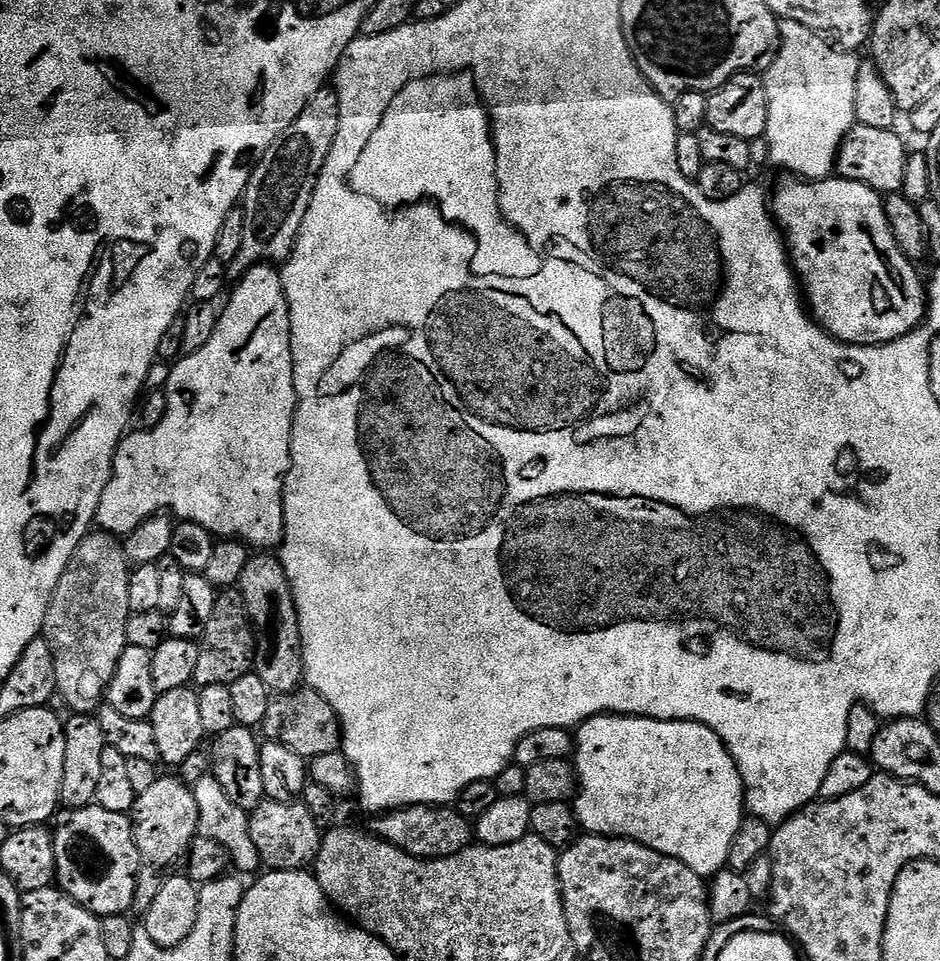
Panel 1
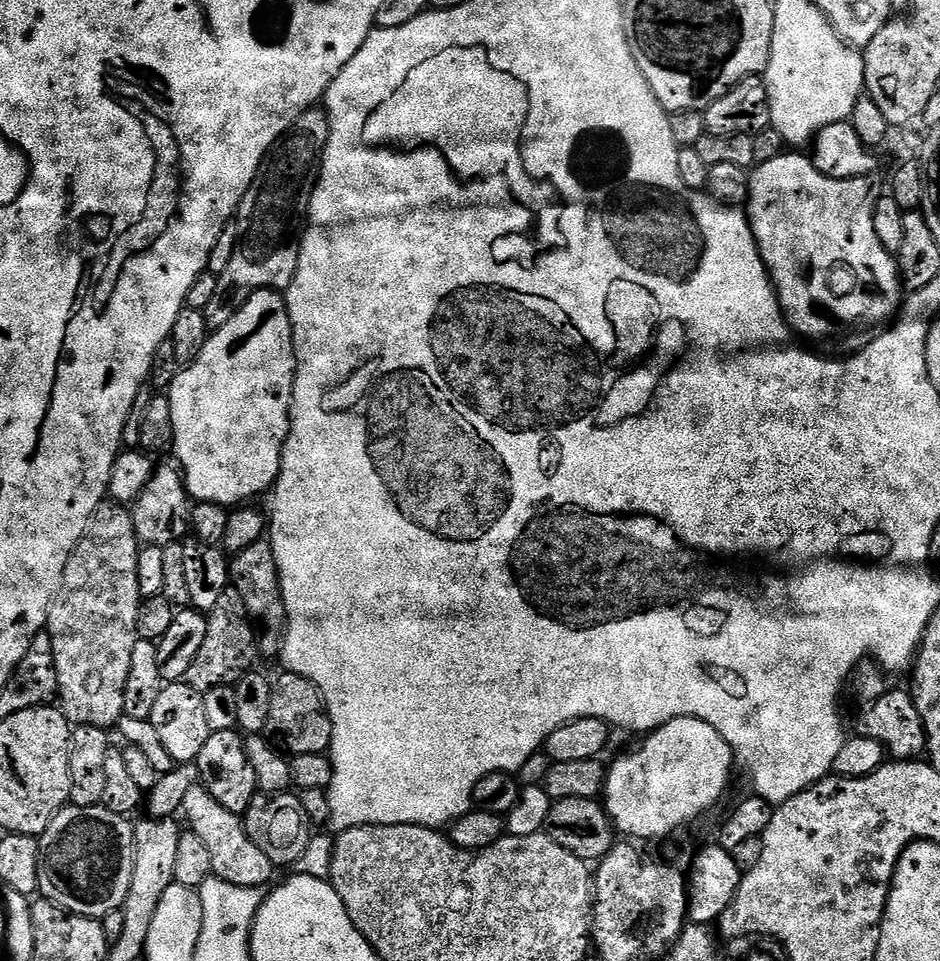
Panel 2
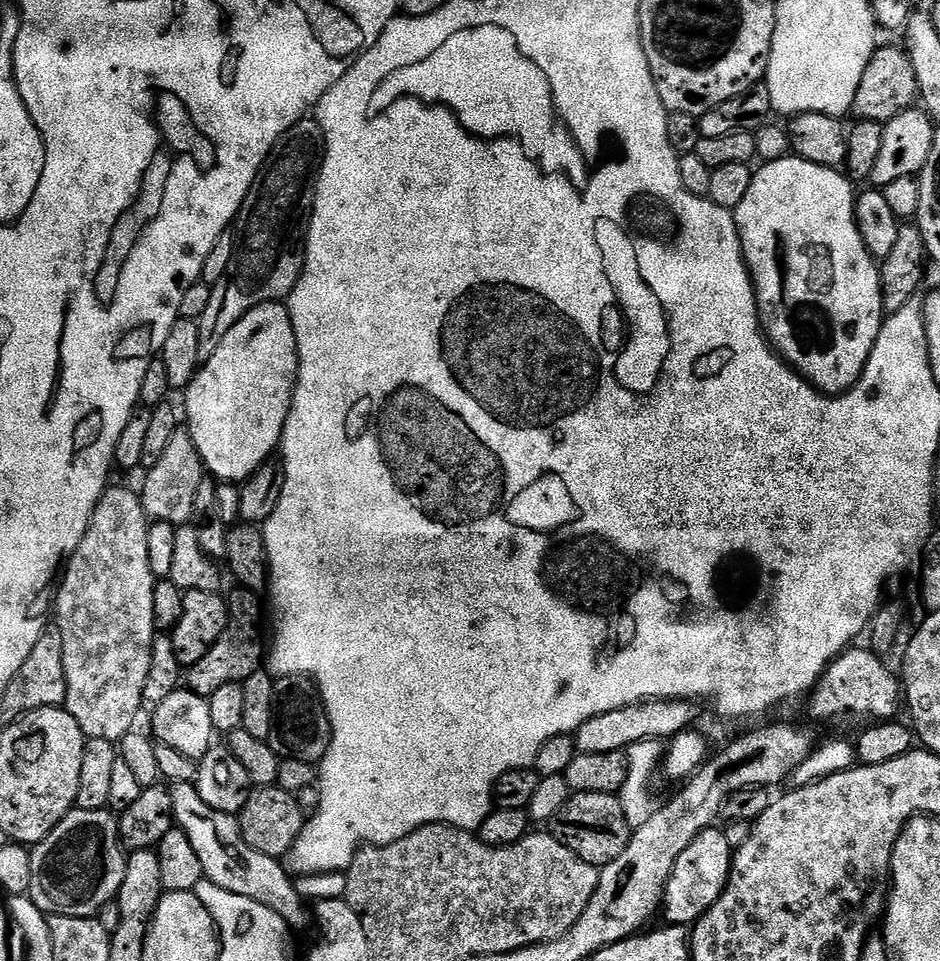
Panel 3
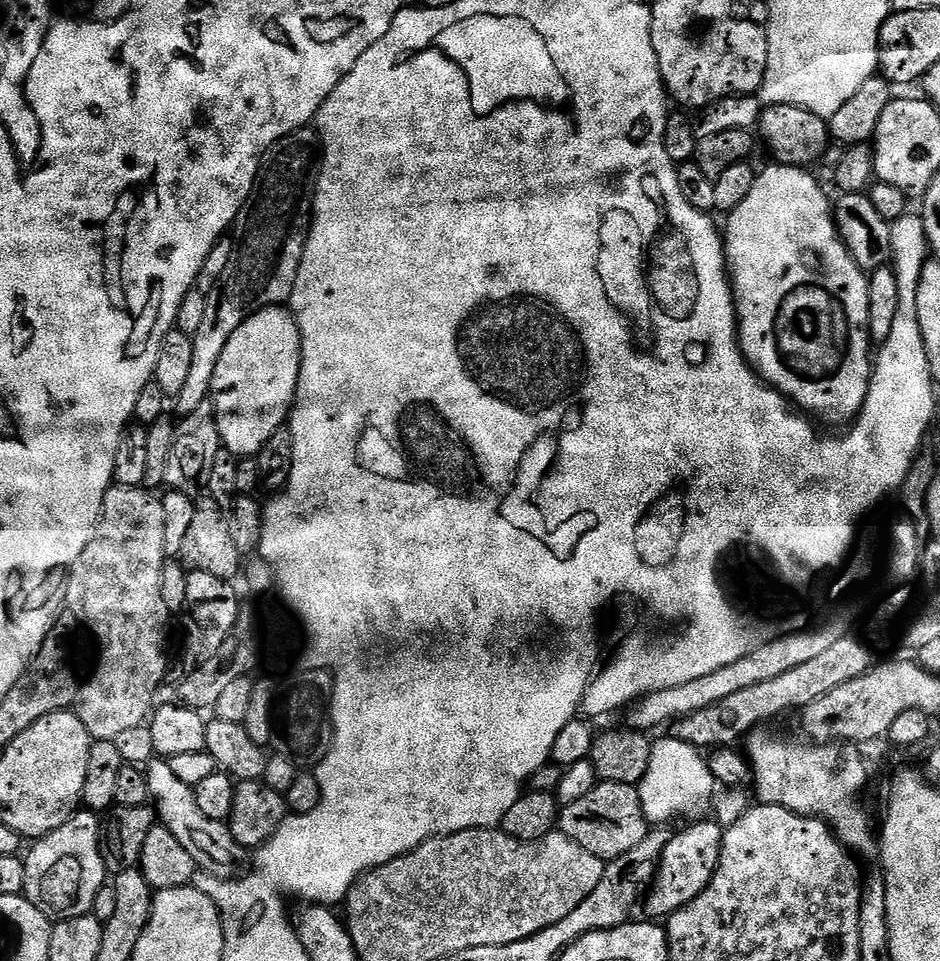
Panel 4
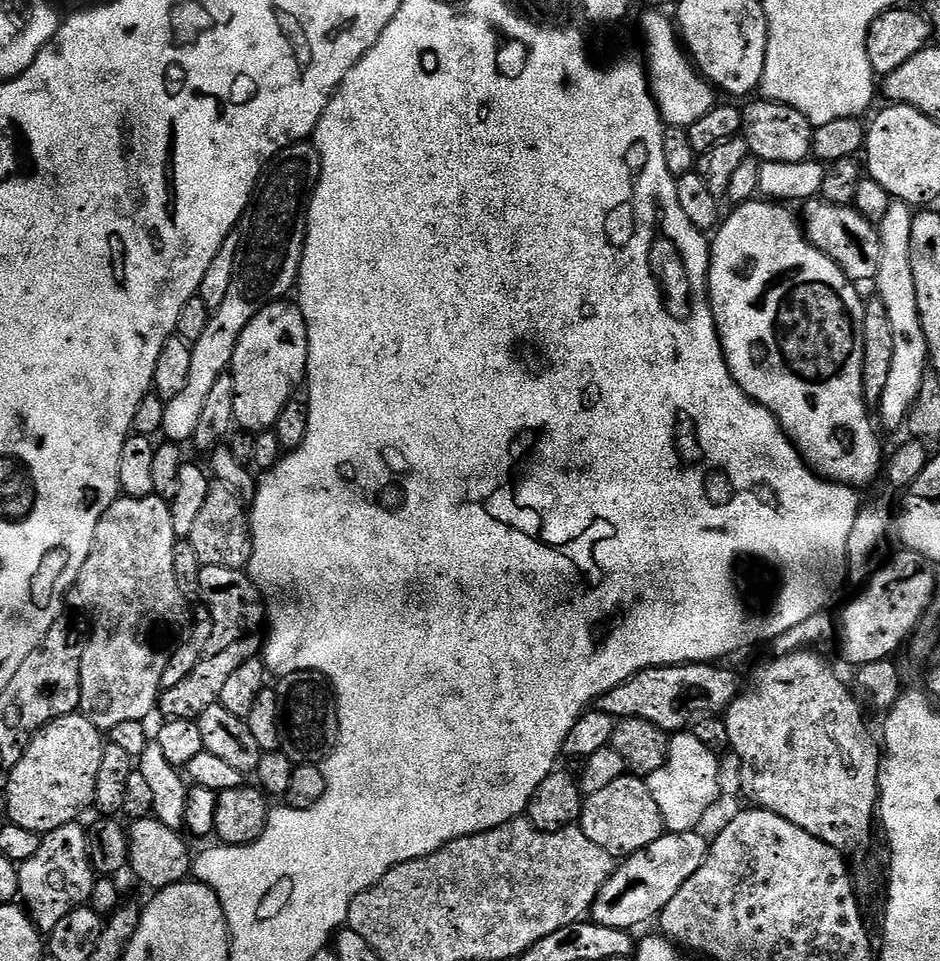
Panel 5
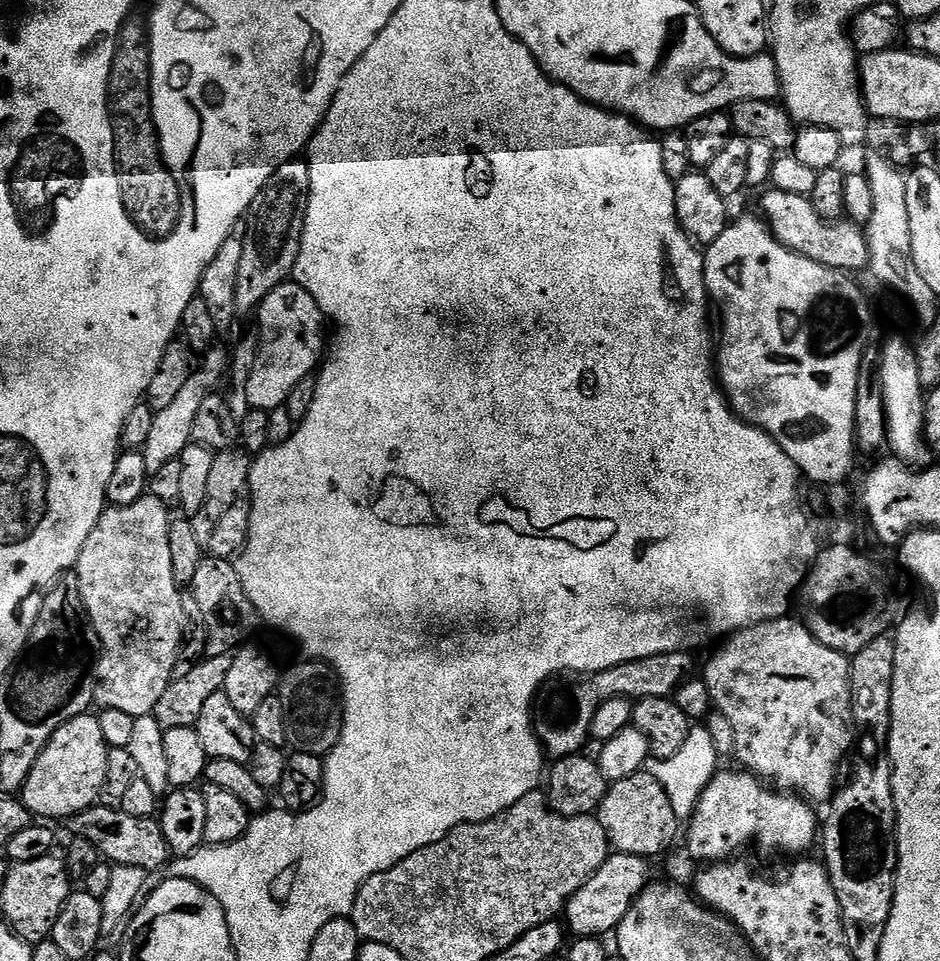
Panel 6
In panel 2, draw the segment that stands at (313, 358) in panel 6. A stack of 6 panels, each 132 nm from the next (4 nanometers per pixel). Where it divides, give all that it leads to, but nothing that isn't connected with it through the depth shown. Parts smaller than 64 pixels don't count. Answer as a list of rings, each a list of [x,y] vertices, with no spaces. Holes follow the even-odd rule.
[[[263,288],[254,294],[250,294],[248,301],[234,314],[234,318],[230,318],[230,322],[226,322],[226,326],[215,329],[209,335],[208,341],[202,346],[196,361],[181,367],[179,374],[174,378],[174,382],[166,389],[166,395],[170,402],[170,414],[174,418],[174,434],[172,439],[174,441],[174,449],[176,448],[176,456],[180,459],[180,462],[178,461],[178,468],[183,475],[184,485],[187,488],[189,497],[193,501],[201,504],[212,503],[223,506],[244,506],[249,502],[255,501],[252,500],[255,496],[262,495],[264,491],[267,493],[275,485],[280,473],[284,443],[288,437],[290,414],[292,413],[292,391],[294,390],[295,381],[296,351],[292,345],[292,327],[290,326],[287,299],[279,291]]]

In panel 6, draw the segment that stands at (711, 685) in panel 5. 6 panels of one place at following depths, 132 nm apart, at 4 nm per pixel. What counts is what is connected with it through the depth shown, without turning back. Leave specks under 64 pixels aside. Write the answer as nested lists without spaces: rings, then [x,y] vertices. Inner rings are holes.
[[[687,652],[654,654],[634,662],[614,666],[605,672],[594,672],[579,677],[577,684],[556,688],[549,700],[537,699],[532,706],[532,726],[547,755],[552,758],[574,756],[590,740],[591,720],[607,699],[627,697],[635,702],[646,698],[671,697],[676,687],[693,675],[692,659]]]

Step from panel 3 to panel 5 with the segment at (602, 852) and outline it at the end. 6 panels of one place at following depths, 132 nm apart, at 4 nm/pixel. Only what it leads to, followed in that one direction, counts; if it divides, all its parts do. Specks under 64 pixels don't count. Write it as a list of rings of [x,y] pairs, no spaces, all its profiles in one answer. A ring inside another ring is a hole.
[[[635,774],[614,778],[610,786],[587,796],[580,806],[578,826],[586,838],[594,842],[594,846],[606,850],[606,854],[614,858],[642,852],[646,846],[650,846],[650,842],[654,842],[666,831],[658,802],[654,802],[654,796],[648,789],[647,779]]]

